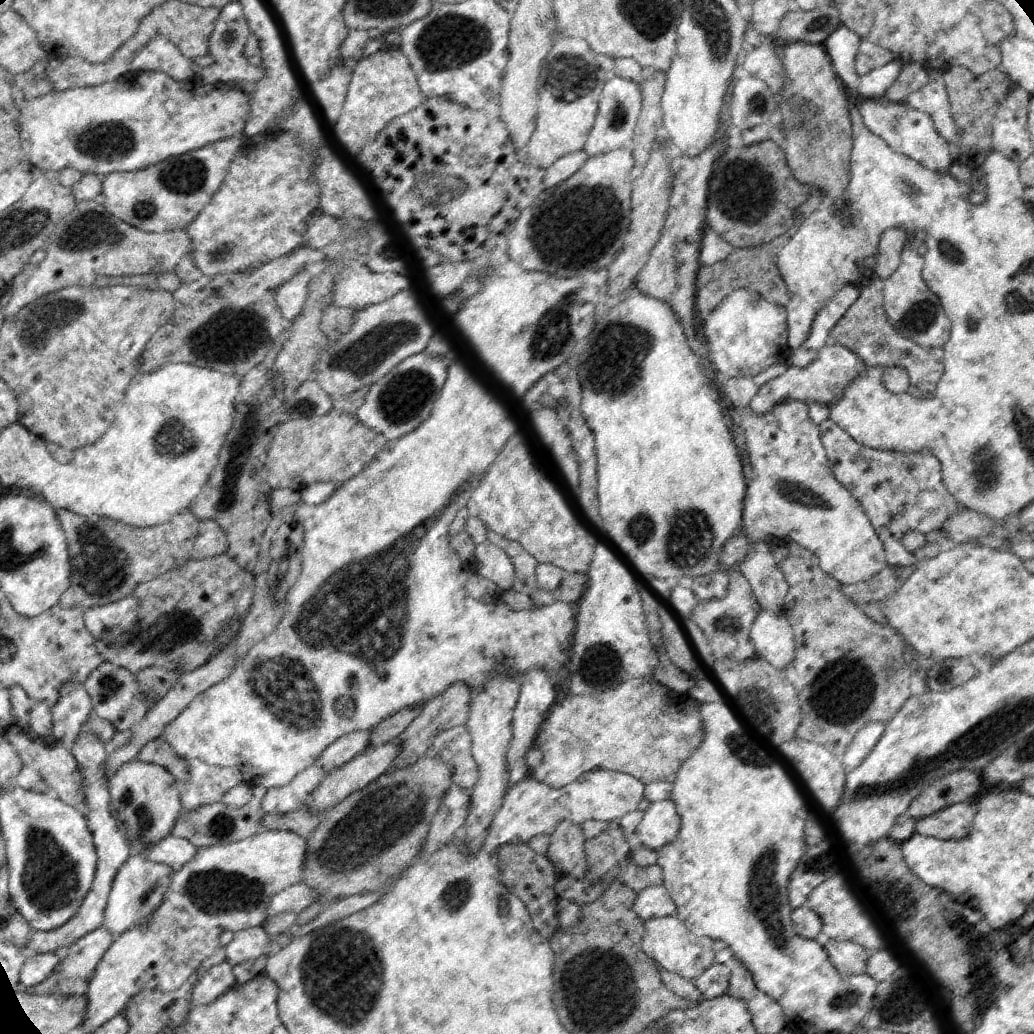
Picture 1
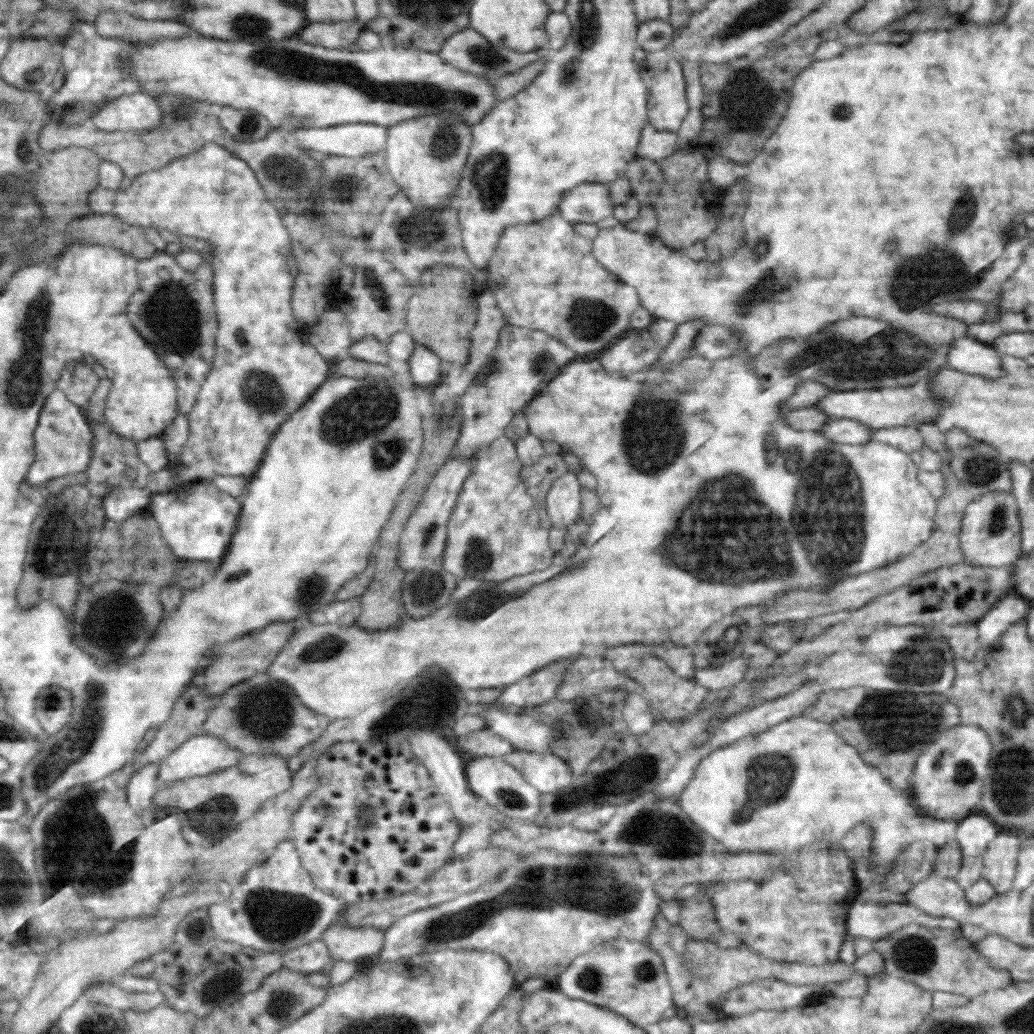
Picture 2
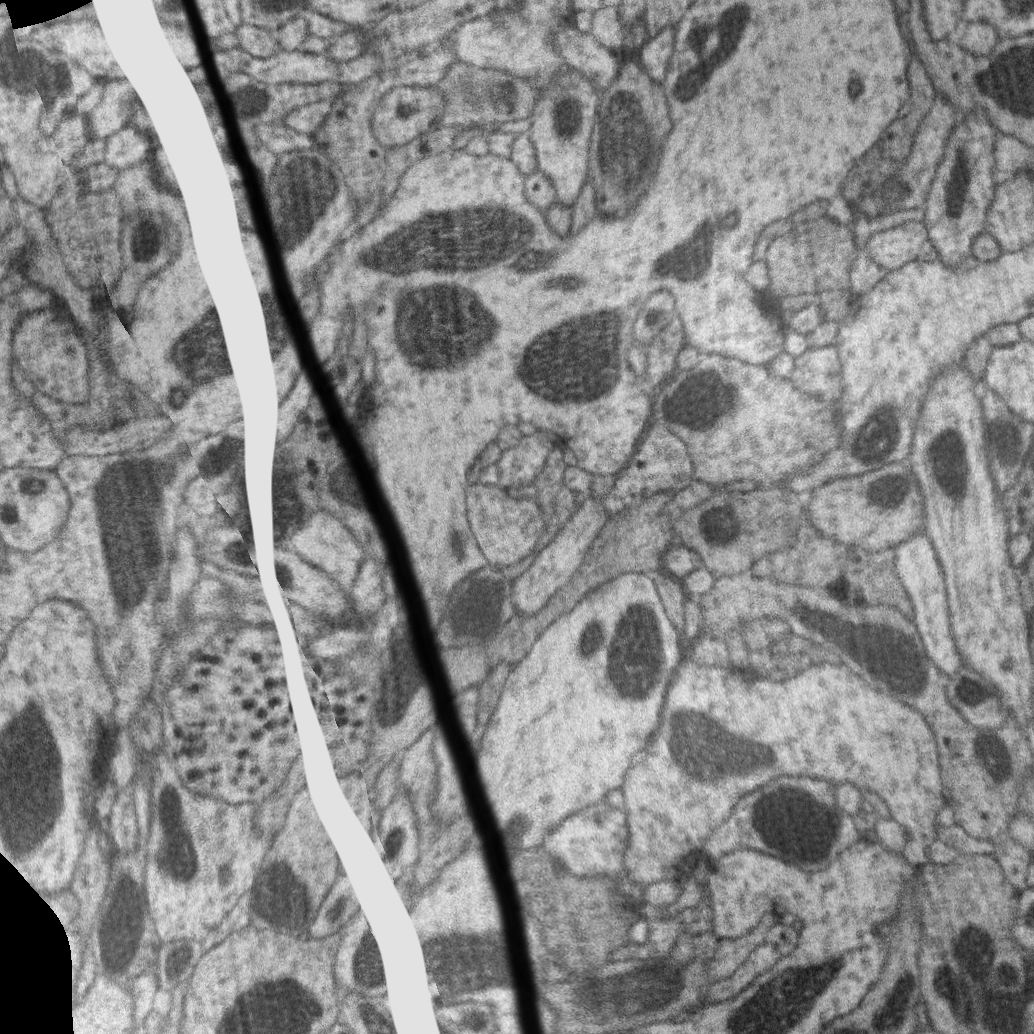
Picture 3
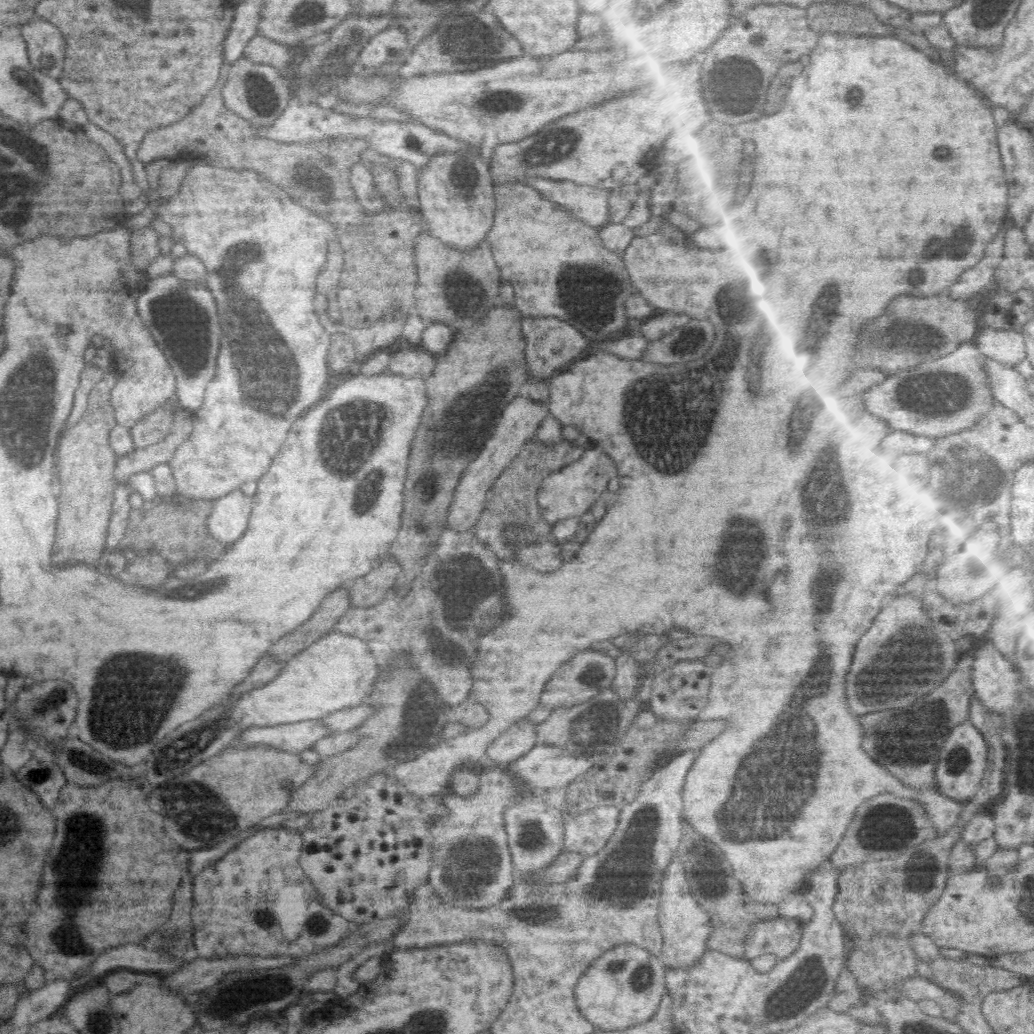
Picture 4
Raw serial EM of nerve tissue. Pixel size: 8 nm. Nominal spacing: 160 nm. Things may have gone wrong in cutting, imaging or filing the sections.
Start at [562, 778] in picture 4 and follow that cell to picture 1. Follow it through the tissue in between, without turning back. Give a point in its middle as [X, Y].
[356, 288]

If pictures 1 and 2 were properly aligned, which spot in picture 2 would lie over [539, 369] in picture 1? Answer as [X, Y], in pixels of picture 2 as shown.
[365, 626]

